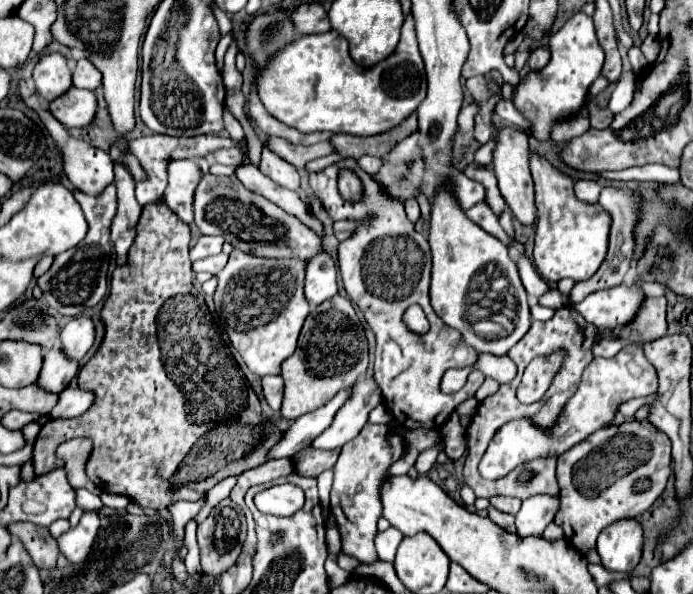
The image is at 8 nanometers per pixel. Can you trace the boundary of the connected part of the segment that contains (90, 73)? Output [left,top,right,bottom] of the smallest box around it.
[73,58,101,90]

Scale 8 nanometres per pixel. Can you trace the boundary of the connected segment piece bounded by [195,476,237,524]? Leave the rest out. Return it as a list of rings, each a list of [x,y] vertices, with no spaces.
[[[231,476],[231,478],[225,478],[225,480],[221,480],[219,484],[215,484],[209,492],[207,492],[207,496],[205,496],[205,504],[203,504],[203,508],[199,510],[199,514],[195,516],[195,522],[197,524],[201,524],[207,516],[209,516],[209,512],[211,512],[211,508],[215,508],[215,504],[219,504],[229,492],[231,492],[231,488],[235,486],[235,476]]]

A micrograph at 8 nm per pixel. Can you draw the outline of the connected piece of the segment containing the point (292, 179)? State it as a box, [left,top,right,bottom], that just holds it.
[257,146,301,190]

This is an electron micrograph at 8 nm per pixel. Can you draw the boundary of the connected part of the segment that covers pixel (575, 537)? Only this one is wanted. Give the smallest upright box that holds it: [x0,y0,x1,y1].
[555,420,671,554]

